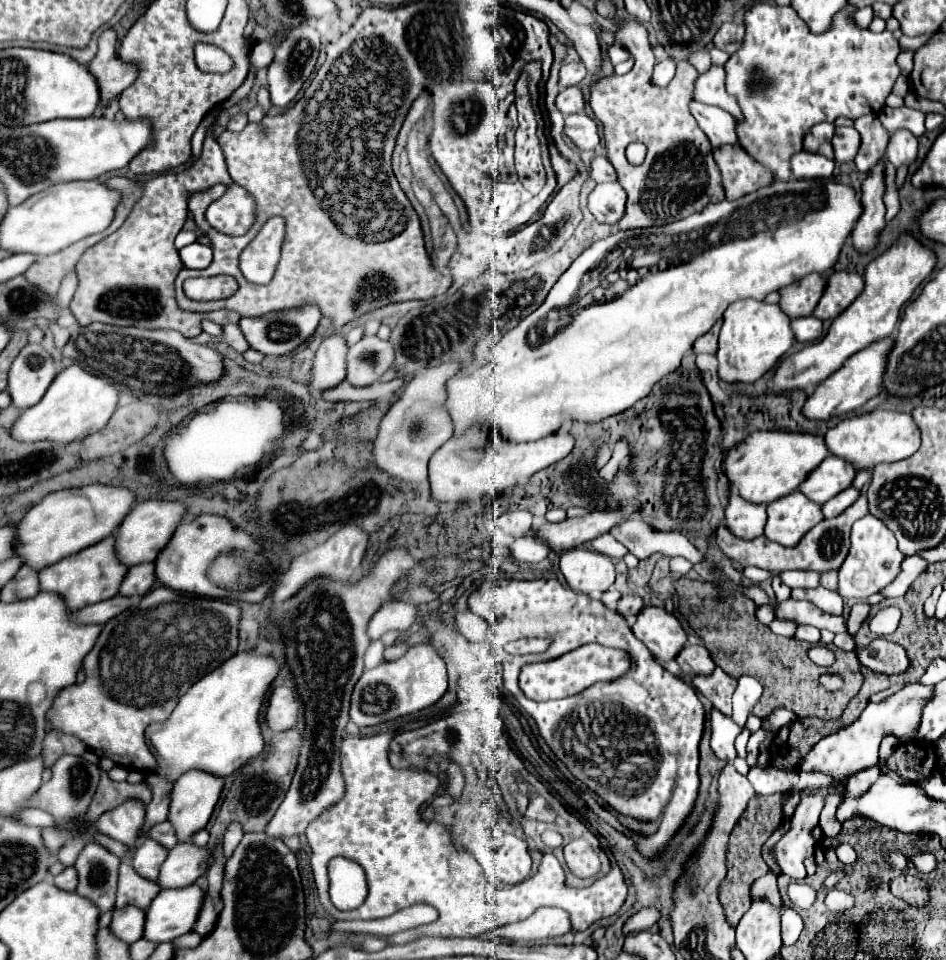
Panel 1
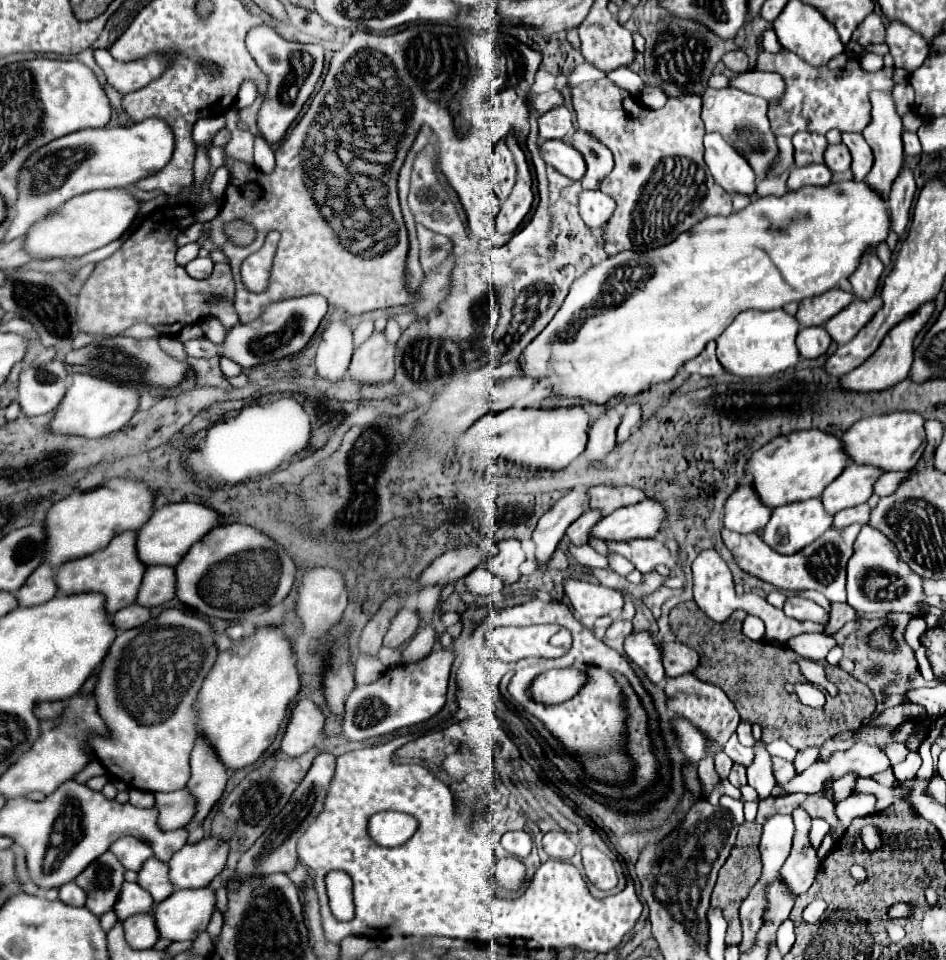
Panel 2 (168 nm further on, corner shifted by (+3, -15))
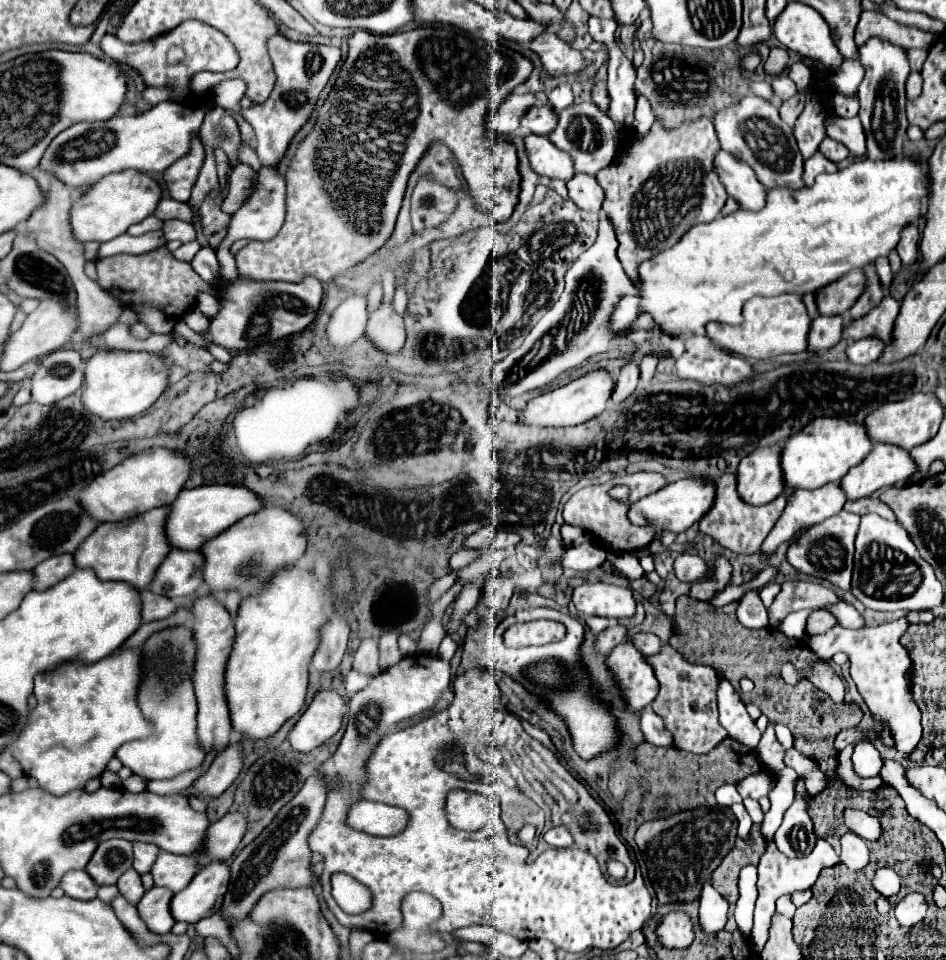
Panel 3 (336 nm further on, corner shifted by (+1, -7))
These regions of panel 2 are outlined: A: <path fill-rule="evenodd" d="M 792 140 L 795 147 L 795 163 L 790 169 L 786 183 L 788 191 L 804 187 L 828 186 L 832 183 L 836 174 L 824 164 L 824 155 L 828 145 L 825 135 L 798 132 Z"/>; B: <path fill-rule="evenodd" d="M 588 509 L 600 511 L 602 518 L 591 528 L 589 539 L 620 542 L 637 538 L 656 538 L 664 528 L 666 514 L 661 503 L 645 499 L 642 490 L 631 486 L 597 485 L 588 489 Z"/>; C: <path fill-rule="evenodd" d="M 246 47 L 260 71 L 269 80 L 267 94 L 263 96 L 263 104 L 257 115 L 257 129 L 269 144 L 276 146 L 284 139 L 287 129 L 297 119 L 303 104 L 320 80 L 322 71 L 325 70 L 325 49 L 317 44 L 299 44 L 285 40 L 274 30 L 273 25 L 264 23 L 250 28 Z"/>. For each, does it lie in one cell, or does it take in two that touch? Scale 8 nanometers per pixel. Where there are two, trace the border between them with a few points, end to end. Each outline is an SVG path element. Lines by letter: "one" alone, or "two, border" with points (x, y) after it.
A: two, border (823, 163), (808, 165), (793, 166)
B: two, border (646, 499), (622, 505), (602, 517)
C: one

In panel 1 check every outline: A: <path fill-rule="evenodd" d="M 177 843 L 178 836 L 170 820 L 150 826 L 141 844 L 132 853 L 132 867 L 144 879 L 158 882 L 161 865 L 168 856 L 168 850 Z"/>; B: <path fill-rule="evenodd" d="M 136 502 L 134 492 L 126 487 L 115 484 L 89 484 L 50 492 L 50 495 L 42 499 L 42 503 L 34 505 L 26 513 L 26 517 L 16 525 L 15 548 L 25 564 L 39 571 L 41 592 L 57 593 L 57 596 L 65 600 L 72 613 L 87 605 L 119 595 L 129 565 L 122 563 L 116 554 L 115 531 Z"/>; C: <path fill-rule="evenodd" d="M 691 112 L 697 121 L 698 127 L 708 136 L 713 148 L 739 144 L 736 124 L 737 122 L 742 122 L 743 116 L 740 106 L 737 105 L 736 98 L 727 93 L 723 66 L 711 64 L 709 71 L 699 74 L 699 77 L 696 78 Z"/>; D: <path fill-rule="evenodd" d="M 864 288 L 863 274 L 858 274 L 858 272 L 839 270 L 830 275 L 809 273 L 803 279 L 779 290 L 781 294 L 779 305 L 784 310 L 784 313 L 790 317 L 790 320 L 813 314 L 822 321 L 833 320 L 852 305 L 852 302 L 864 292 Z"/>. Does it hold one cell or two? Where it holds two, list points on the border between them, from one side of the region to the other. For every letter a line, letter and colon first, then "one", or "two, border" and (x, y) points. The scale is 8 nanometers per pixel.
A: two, border (145, 835), (153, 838), (168, 849)
B: two, border (114, 534), (112, 533), (94, 544), (89, 544), (85, 548), (49, 564), (39, 572)
C: two, border (693, 100), (695, 99), (703, 104), (720, 106), (736, 122)
D: two, border (826, 275), (825, 289), (813, 309), (813, 313)

